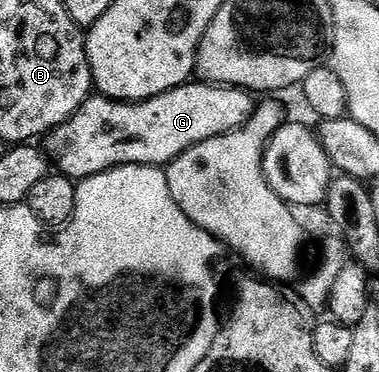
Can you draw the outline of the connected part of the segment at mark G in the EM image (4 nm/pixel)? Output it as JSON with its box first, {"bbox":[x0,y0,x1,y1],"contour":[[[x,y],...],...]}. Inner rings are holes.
{"bbox":[42,82,257,182],"contour":[[[189,82],[174,90],[151,96],[149,100],[109,100],[106,96],[93,94],[69,120],[62,122],[53,132],[43,137],[42,148],[49,161],[58,167],[59,175],[69,176],[77,182],[89,180],[122,164],[151,164],[167,166],[183,152],[206,142],[215,136],[227,136],[241,131],[244,123],[256,115],[257,97],[246,88],[229,88],[222,84]]]}

